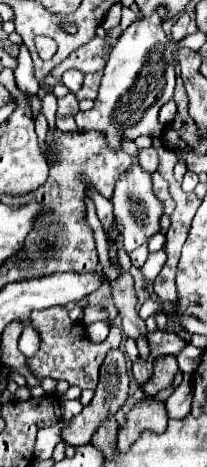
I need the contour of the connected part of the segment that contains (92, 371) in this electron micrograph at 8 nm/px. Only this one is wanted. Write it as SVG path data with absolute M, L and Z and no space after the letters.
M56 305L56 307L50 307L50 309L42 309L42 311L32 311L30 319L32 319L32 325L40 331L40 337L42 337L40 351L34 355L34 359L28 359L28 365L32 367L32 371L40 379L54 377L56 381L64 379L70 385L78 385L80 389L96 389L100 365L102 365L102 361L104 361L104 357L106 357L106 353L110 349L120 347L122 331L120 331L116 343L114 343L114 335L110 333L110 337L108 337L106 343L94 345L88 339L88 335L86 335L84 323L70 321L68 309L62 307L62 305Z

